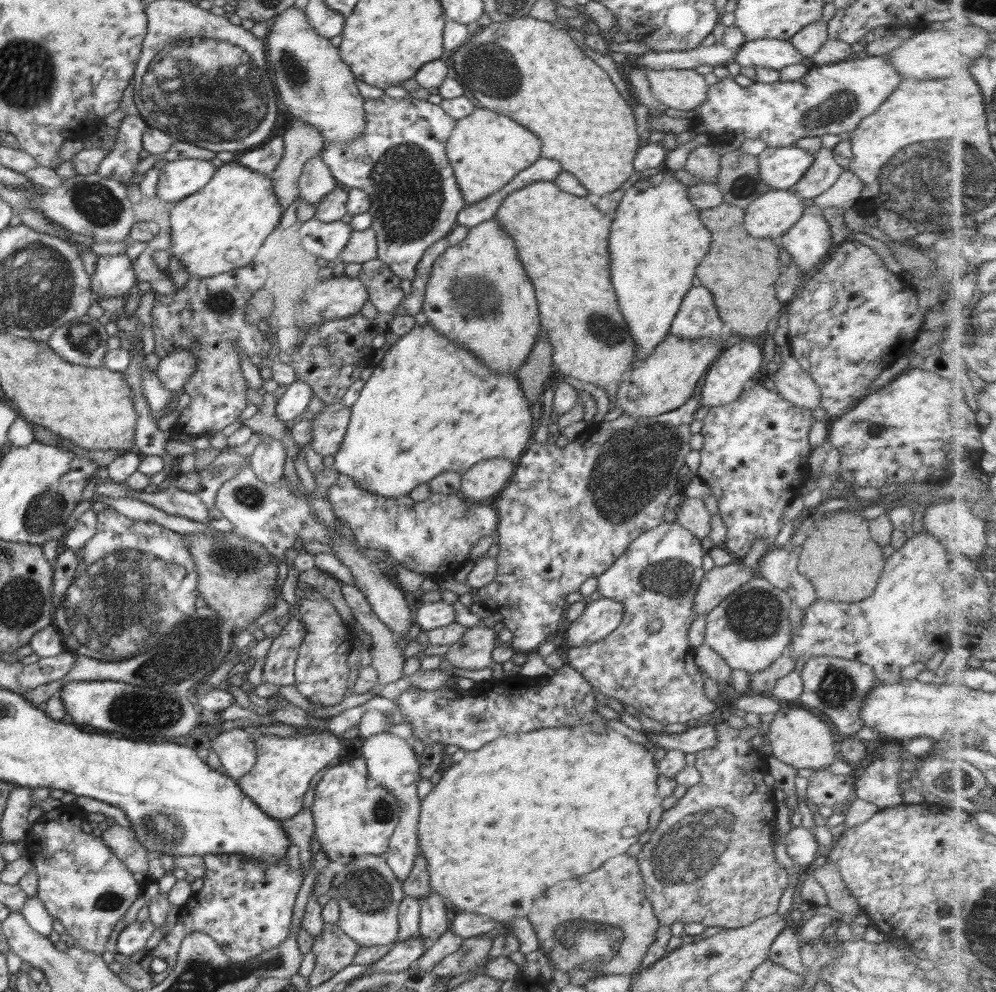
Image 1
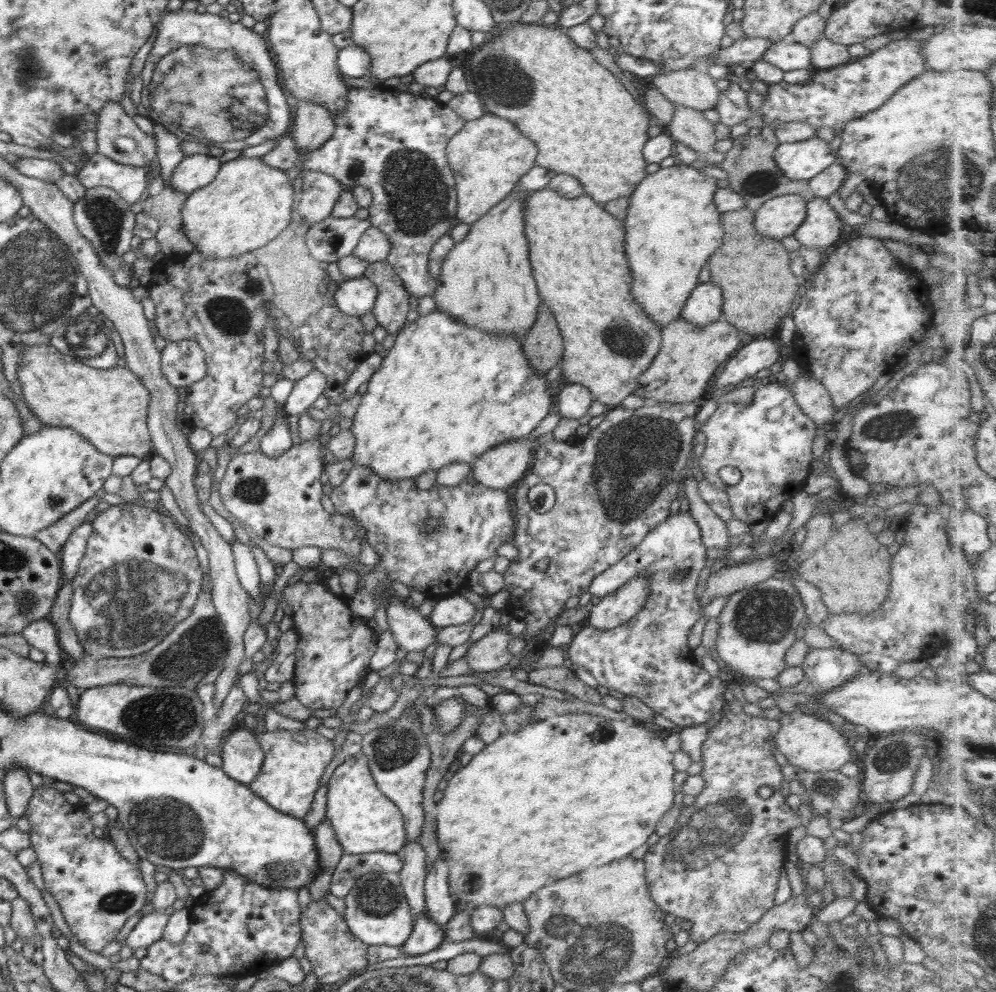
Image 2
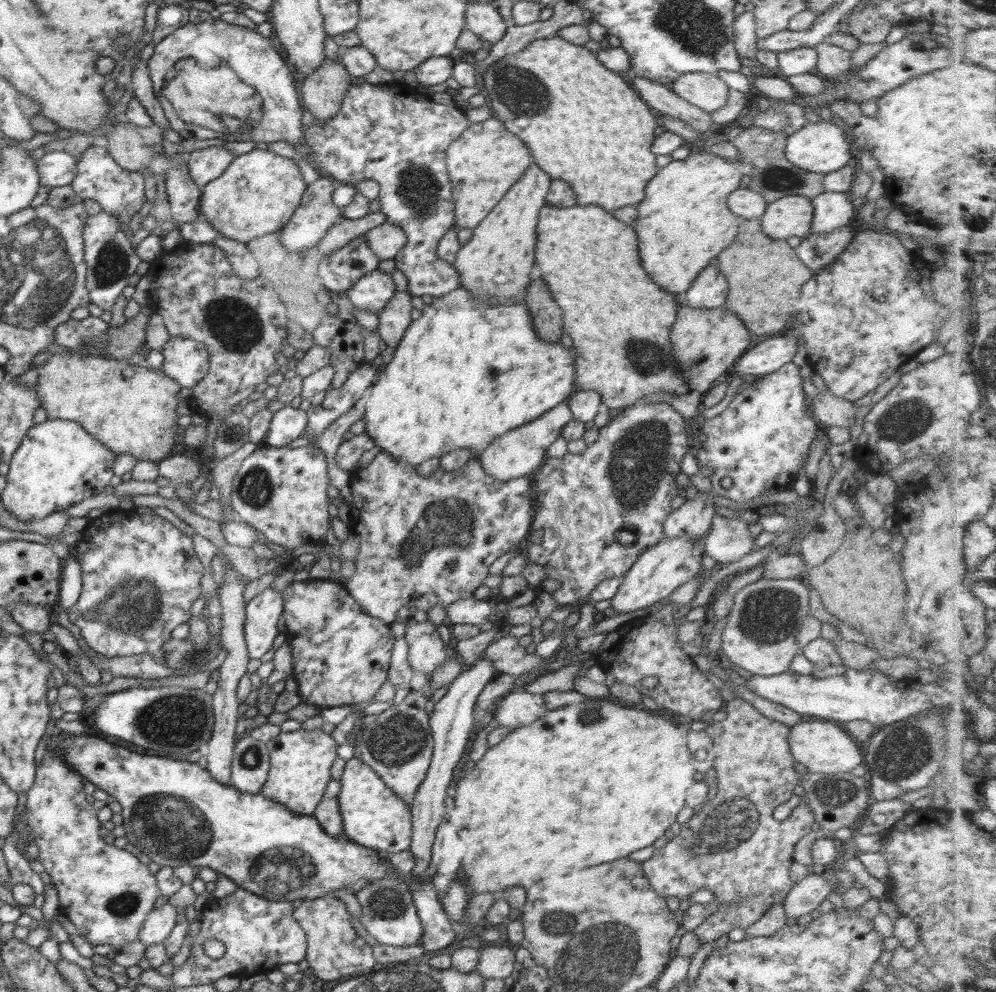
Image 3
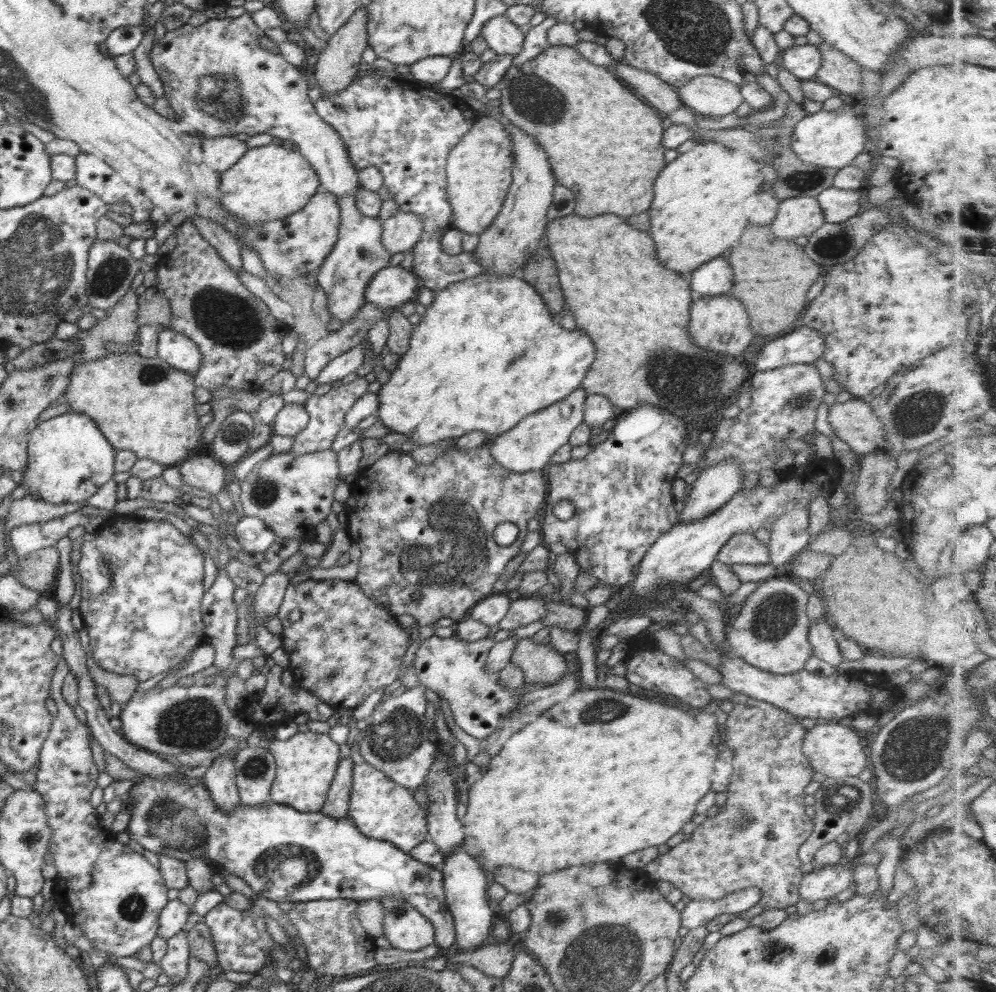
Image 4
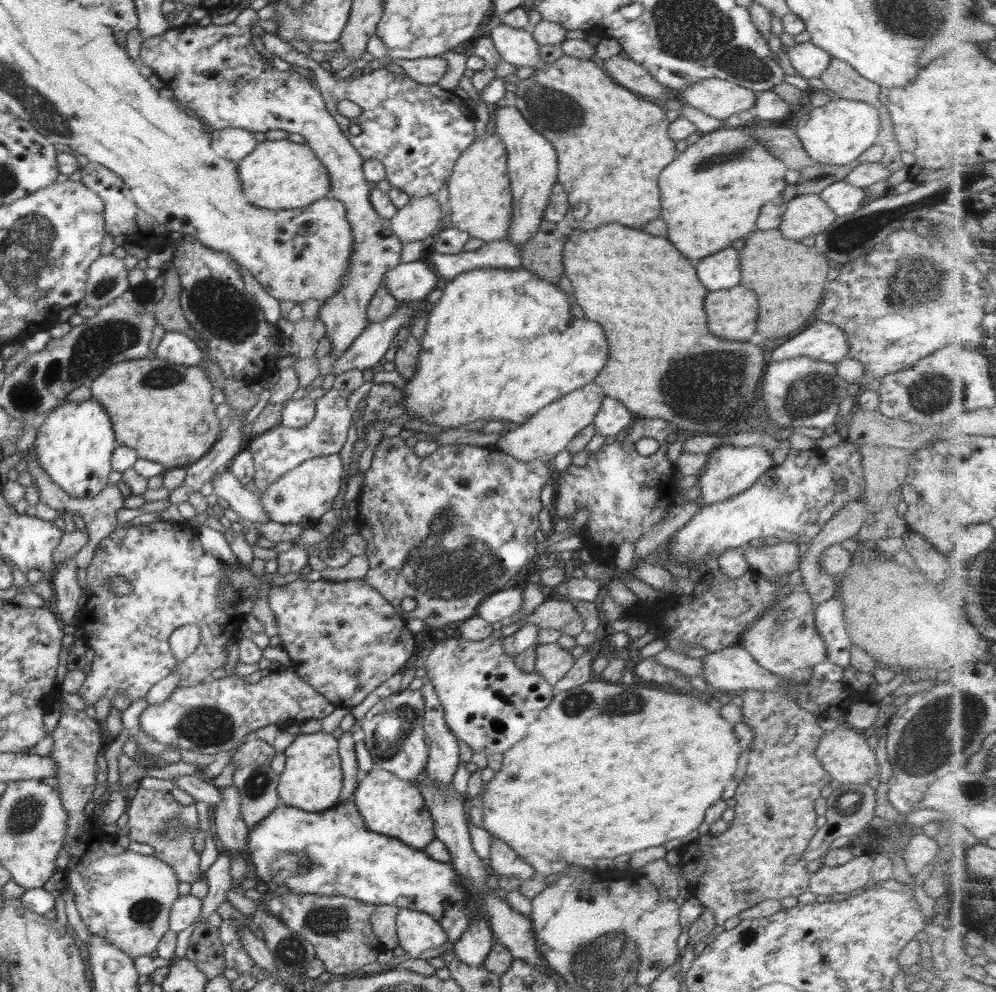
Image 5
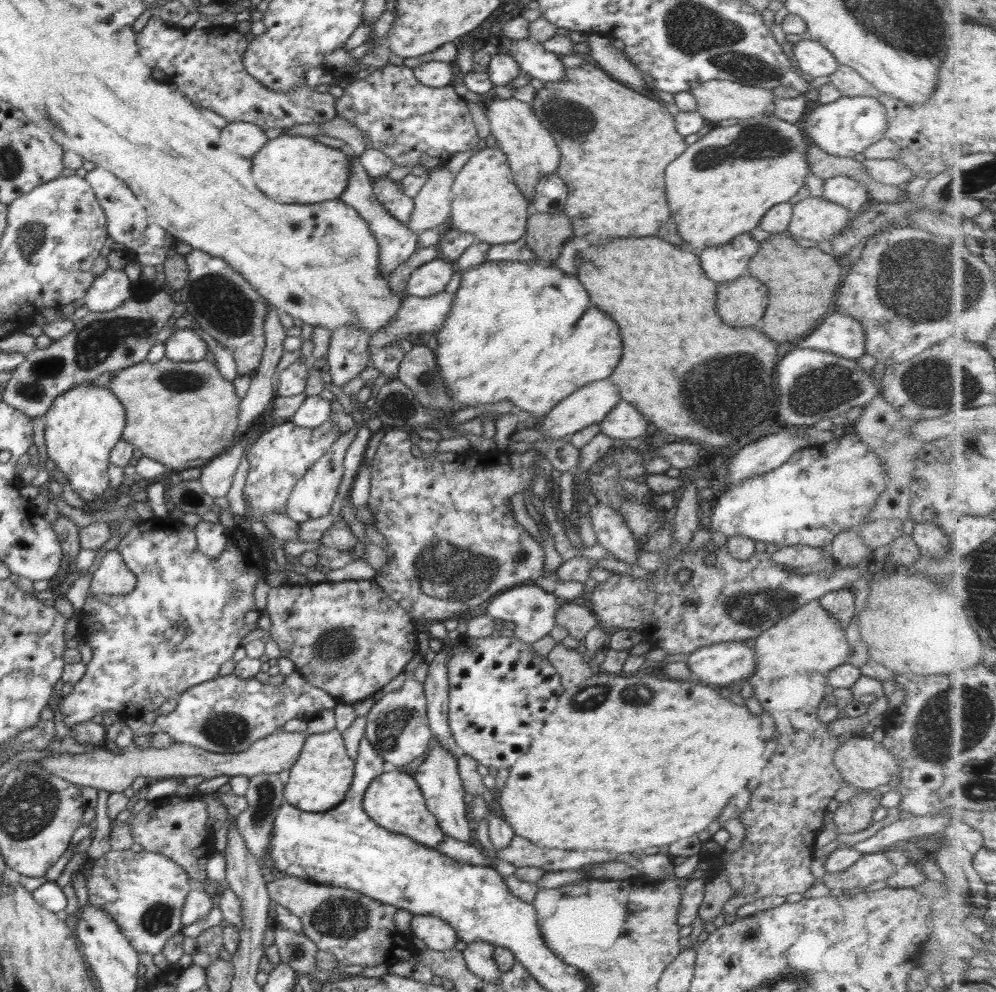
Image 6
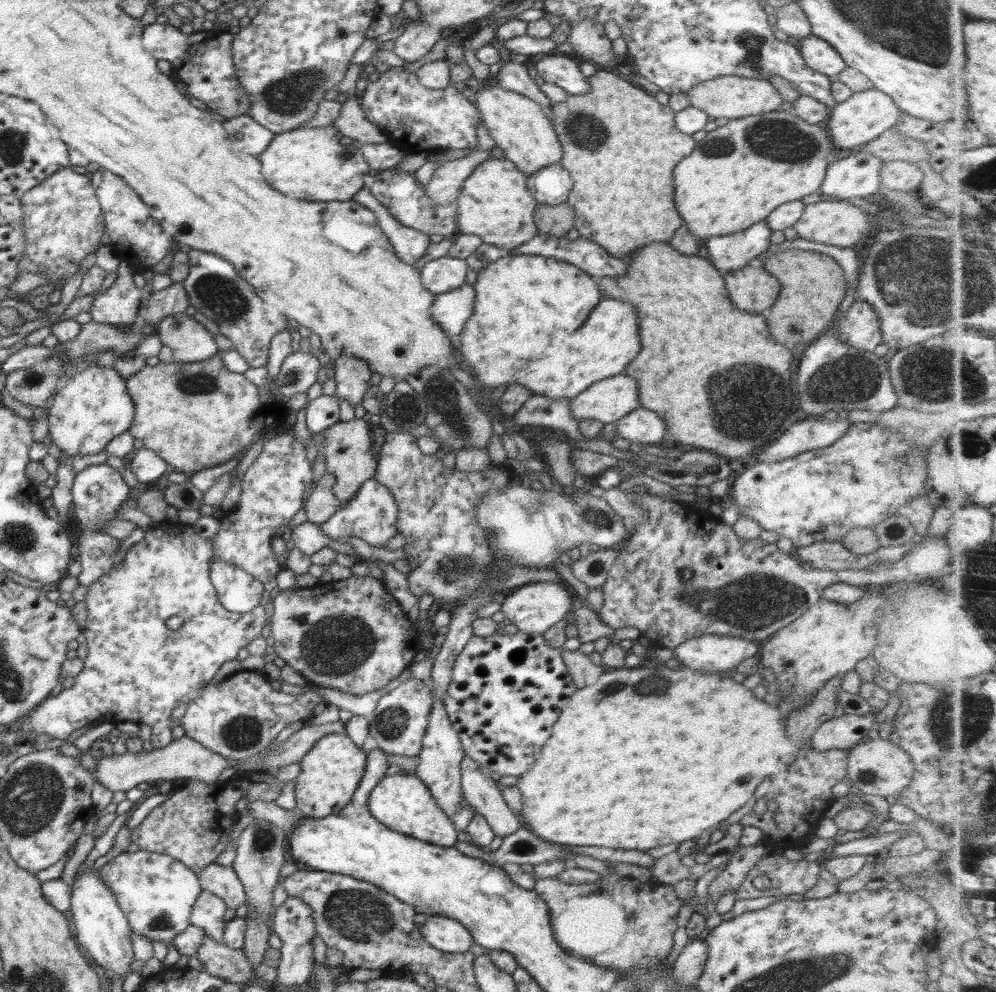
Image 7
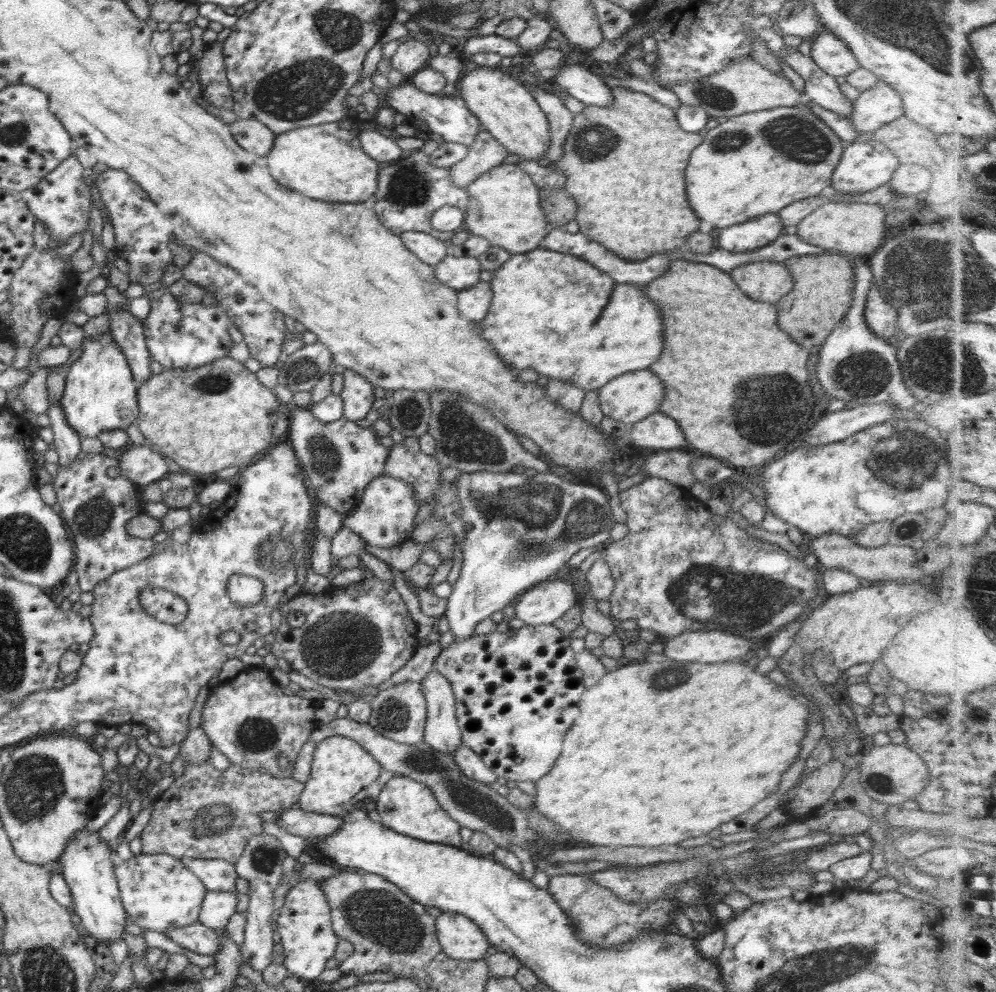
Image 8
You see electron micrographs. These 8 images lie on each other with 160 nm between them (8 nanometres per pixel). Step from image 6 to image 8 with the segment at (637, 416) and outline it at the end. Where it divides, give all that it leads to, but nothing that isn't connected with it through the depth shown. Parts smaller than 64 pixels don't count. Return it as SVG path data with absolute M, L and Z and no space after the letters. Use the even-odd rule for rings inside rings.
M660 412L650 414L632 425L631 444L659 450L680 449L689 446L678 423Z

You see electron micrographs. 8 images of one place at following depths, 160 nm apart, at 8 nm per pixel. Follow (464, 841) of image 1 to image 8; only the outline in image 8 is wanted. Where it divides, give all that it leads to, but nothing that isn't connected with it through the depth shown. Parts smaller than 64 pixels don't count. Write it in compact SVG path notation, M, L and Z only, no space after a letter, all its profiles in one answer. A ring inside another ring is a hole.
M746 657L738 661L724 663L701 664L698 662L675 662L668 658L664 662L637 661L607 673L599 684L586 688L579 704L579 717L572 728L564 734L564 748L560 751L554 766L542 778L535 782L536 794L534 807L546 818L551 818L557 827L569 834L577 845L581 846L646 846L652 848L662 845L678 845L688 838L698 838L705 834L714 834L720 824L730 822L736 816L758 804L768 796L770 790L778 789L784 770L794 762L800 754L802 738L806 734L810 708L790 700L784 690L778 690L774 682L766 678L766 674L758 674L757 668L750 668Z

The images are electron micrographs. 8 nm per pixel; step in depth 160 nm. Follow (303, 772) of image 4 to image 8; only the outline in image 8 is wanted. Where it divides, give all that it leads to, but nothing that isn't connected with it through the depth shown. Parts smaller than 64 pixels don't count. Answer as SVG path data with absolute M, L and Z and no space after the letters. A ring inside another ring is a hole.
M342 736L329 737L318 743L311 762L311 773L299 798L300 809L318 814L344 817L384 769L354 740Z

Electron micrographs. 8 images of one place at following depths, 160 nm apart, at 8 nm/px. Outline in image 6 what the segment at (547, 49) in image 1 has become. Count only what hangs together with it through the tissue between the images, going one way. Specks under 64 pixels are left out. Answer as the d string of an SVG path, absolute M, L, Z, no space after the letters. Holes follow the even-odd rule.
M587 60L585 64L574 68L565 68L565 77L562 80L558 82L545 82L544 87L538 89L536 94L535 98L529 102L529 105L534 111L534 114L536 114L536 117L540 119L540 125L548 130L548 133L552 135L560 150L560 165L555 173L562 182L566 184L566 189L569 191L566 208L563 212L566 213L571 220L574 237L580 244L593 245L594 243L601 243L602 241L616 237L656 236L660 226L670 218L670 210L668 210L666 194L664 194L664 168L666 168L674 158L682 155L689 146L685 142L685 138L676 131L674 117L668 112L666 105L650 99L646 94L641 94L639 91L624 86L623 83L614 80L609 74L606 74L605 70L602 70L589 60Z

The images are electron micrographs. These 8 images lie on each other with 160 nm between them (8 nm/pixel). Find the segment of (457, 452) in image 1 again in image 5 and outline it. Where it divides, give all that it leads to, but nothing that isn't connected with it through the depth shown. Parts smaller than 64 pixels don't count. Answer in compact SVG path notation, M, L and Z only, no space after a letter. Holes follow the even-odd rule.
M482 268L471 270L454 277L446 284L442 284L443 294L441 298L432 304L431 311L428 314L427 325L425 326L424 335L419 339L419 355L417 358L417 369L411 379L406 381L403 388L404 397L406 397L407 412L419 418L420 421L426 424L434 424L443 426L443 428L458 428L469 422L476 420L491 420L498 421L500 424L507 420L514 424L522 424L536 414L538 410L555 402L558 398L582 388L585 384L593 382L598 376L598 372L606 364L609 357L609 346L604 334L604 330L600 328L597 322L586 320L582 309L579 307L578 316L573 321L570 315L570 304L572 297L566 295L560 289L558 282L548 282L536 276L533 272L525 268ZM548 330L554 330L554 338L558 338L558 334L562 334L562 348L548 348Z

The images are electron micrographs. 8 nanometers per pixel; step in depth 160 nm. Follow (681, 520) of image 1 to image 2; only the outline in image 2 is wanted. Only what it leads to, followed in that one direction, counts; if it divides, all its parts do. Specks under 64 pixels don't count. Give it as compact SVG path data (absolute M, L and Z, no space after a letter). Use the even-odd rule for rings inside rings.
M684 478L683 482L684 491L682 491L681 497L688 499L689 509L687 512L694 517L695 523L700 527L704 546L707 549L719 548L723 550L730 542L726 523L700 497L696 479Z

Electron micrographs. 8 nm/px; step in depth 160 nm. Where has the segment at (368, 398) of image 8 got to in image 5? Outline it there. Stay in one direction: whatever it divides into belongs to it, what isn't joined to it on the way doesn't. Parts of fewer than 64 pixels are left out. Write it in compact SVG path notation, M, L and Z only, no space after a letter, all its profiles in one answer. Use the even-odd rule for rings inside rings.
M247 8L229 24L210 23L207 26L200 26L188 21L144 40L140 47L138 62L152 68L153 74L159 76L165 87L173 92L174 100L182 104L192 116L203 120L209 129L244 129L252 133L282 130L288 134L299 134L306 140L306 145L314 151L318 161L324 165L330 177L328 197L342 202L346 207L346 220L352 229L354 245L350 268L341 280L341 287L319 308L318 314L326 325L325 334L330 338L332 357L337 359L368 326L368 303L376 290L382 286L386 272L402 263L403 243L391 232L389 219L378 215L370 203L373 185L364 179L364 159L340 131L336 119L328 113L321 92L312 80L293 70L276 69L265 63L260 53L256 51L255 38L250 30L252 26L258 24L258 20L257 11Z

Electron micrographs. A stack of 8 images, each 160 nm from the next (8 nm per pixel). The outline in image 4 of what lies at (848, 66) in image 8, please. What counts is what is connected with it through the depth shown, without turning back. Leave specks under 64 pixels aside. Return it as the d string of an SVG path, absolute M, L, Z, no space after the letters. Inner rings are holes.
M809 43L785 48L778 61L788 72L804 81L814 79L822 64L818 47Z

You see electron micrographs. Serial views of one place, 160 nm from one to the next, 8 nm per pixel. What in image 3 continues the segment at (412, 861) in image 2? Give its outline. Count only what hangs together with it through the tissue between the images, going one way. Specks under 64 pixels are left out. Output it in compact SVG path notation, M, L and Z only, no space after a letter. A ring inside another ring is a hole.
M478 658L472 668L460 674L452 684L447 686L446 694L434 705L429 716L429 727L434 740L432 760L427 775L414 795L414 800L409 804L412 817L412 836L409 849L415 858L415 865L410 874L414 881L426 881L428 878L425 875L425 870L431 859L435 834L439 824L446 818L446 810L448 810L444 806L444 798L448 796L446 788L450 786L450 782L454 778L454 768L465 761L466 744L471 739L472 733L477 731L473 717L477 696L497 673L492 661Z

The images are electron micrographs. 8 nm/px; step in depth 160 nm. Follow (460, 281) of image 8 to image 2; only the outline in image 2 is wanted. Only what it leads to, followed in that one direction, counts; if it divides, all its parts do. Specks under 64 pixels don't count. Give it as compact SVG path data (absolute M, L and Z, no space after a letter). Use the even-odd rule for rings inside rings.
M362 275L359 278L347 279L338 285L333 299L336 305L348 316L361 317L374 308L377 297L375 284Z

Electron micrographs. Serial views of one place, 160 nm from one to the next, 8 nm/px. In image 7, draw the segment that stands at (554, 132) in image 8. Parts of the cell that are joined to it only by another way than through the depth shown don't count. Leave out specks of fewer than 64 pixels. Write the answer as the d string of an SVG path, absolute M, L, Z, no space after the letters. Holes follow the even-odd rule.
M512 58L502 64L493 81L506 90L513 90L518 94L527 96L540 106L551 107L550 99L546 97L544 92L540 91L540 86L538 87L536 81L528 75L526 69L527 67L519 58Z

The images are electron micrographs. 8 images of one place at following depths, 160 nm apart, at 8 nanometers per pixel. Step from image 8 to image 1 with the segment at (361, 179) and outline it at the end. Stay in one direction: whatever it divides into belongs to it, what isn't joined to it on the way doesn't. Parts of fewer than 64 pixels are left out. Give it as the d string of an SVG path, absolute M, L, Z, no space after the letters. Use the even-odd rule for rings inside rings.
M236 161L224 164L215 170L207 186L178 201L169 210L170 257L176 257L190 275L200 278L218 276L241 268L255 261L264 239L276 229L283 212L269 176L244 169Z

